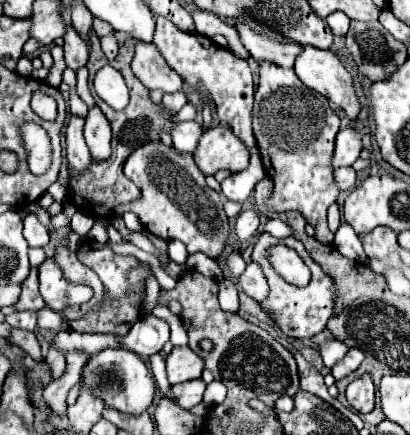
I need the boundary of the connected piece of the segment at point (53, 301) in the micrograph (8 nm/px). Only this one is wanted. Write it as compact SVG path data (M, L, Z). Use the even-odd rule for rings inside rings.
M47 257L45 263L39 267L39 283L41 283L41 295L47 307L53 311L63 311L69 305L87 303L93 297L91 289L73 283L65 277L55 257Z

